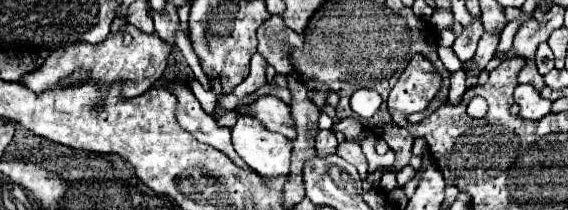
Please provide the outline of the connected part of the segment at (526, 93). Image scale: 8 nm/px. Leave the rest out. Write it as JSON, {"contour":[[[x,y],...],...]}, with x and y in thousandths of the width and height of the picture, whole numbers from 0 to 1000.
{"contour":[[[910,405],[907,424],[907,490],[917,510],[921,567],[952,567],[970,529],[970,490],[960,481],[938,405]]]}

